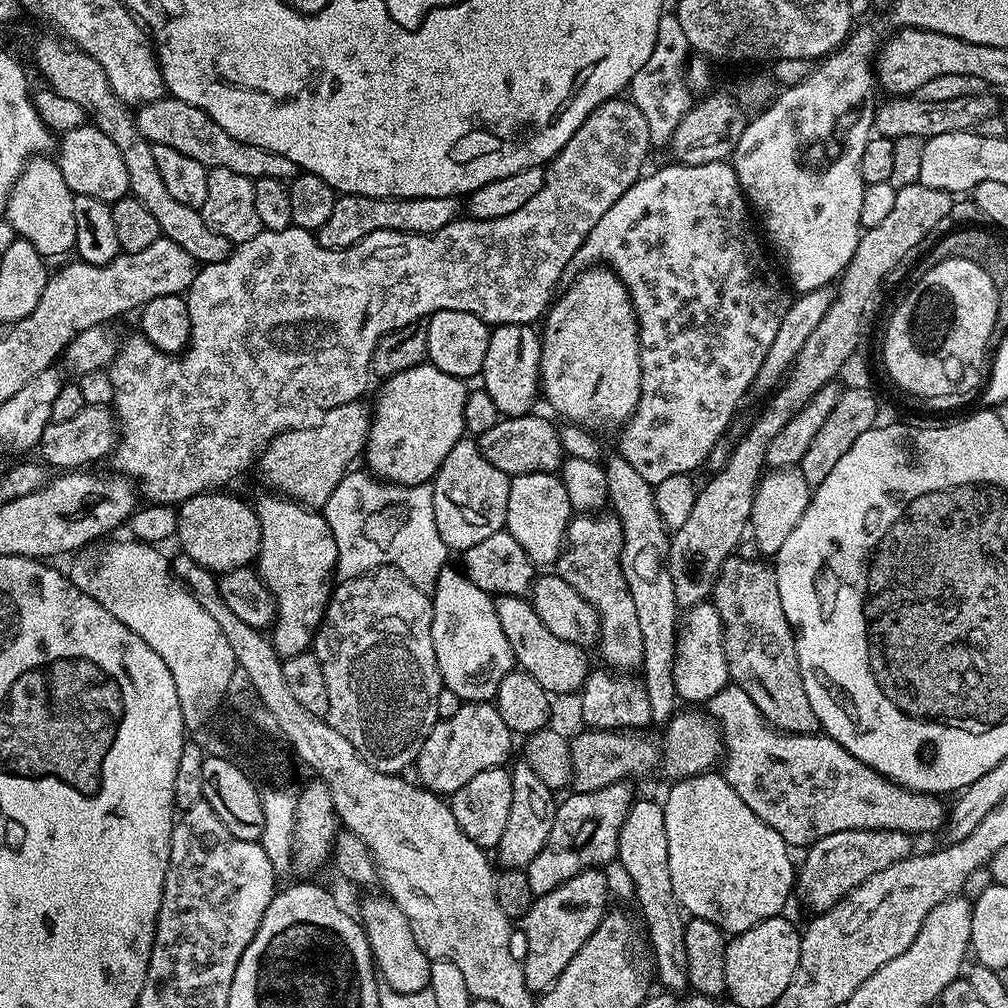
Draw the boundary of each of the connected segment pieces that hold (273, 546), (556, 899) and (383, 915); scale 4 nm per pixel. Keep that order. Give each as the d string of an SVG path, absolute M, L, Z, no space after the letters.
M264 494L254 507L260 517L260 555L258 571L276 599L276 623L270 629L270 639L281 658L297 656L309 651L316 637L318 626L324 617L328 599L332 596L334 573L336 570L336 543L330 526L319 511L305 508L303 504L287 499L279 494Z
M587 868L582 874L562 882L562 886L535 897L530 910L519 917L518 928L524 931L524 944L528 947L522 952L524 977L532 993L540 994L551 988L562 970L566 970L570 958L582 950L582 942L598 930L605 912L610 908L608 880L604 874L601 869Z
M387 895L368 896L360 904L359 919L364 926L364 933L372 951L372 963L376 966L379 979L390 986L390 990L398 990L398 994L414 994L423 992L430 982L430 966L432 961L414 942L414 934L410 930L410 922L406 914Z

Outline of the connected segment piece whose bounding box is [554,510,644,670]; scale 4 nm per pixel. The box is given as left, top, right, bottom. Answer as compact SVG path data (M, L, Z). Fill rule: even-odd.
M604 510L599 514L576 514L568 523L568 529L564 535L564 546L560 549L560 557L556 559L554 565L555 575L563 578L566 582L570 582L570 586L574 586L574 590L578 590L578 594L582 594L582 598L586 598L586 602L590 602L590 606L594 606L594 610L600 619L600 639L598 641L598 649L600 648L600 656L605 665L612 670L636 670L643 665L644 647L642 646L642 629L638 627L638 613L634 610L634 598L630 595L630 586L626 586L626 574L622 574L622 522L611 511Z

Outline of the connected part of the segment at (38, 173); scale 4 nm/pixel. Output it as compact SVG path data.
M44 154L29 159L28 165L16 179L12 193L8 199L6 219L14 226L17 237L29 240L45 258L64 256L71 253L76 246L74 230L74 193L66 186L66 178L62 178L62 170L55 159L47 160Z

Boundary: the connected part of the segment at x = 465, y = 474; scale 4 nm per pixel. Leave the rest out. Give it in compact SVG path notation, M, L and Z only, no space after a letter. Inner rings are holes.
M462 438L446 454L446 462L432 477L432 497L434 498L434 522L438 526L438 534L442 542L449 550L455 550L457 553L464 553L470 546L478 546L478 542L490 538L490 534L501 531L504 528L504 519L506 518L506 498L510 498L510 477L498 466L487 460L486 454L482 454L479 443L472 438Z

